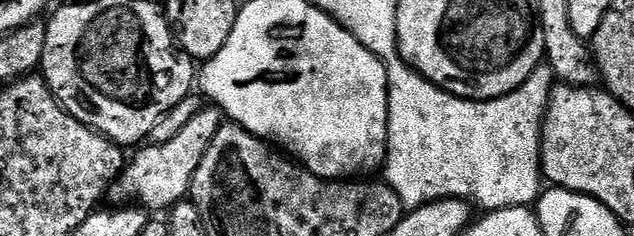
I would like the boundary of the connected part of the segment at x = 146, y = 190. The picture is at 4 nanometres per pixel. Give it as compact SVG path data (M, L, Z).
M215 107L201 108L184 125L179 133L161 140L161 145L145 144L136 158L125 164L124 172L108 186L106 201L112 207L128 207L135 203L145 210L171 210L172 206L189 196L192 180L210 147L214 135L222 124L222 114Z

